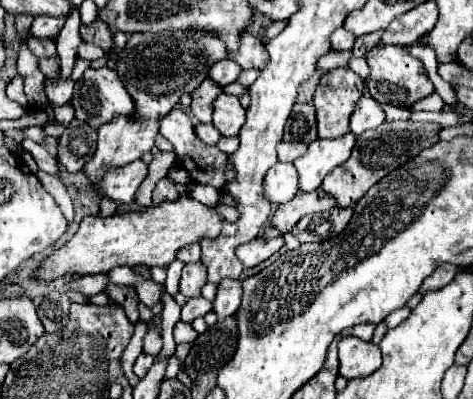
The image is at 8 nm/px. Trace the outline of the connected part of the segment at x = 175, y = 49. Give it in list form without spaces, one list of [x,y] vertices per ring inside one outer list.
[[[201,28],[131,34],[125,48],[117,56],[115,70],[135,102],[135,116],[129,118],[117,114],[111,122],[99,128],[97,152],[83,168],[91,176],[91,180],[97,182],[109,166],[125,166],[127,162],[139,160],[145,152],[149,152],[159,132],[159,118],[179,104],[181,94],[191,94],[203,82],[203,78],[207,78],[211,64],[223,58],[235,60],[237,64],[241,64],[243,70],[261,70],[263,64],[267,64],[267,52],[263,52],[263,42],[259,42],[259,38],[247,32],[243,32],[241,36],[237,52],[227,52],[227,46],[219,36]]]

